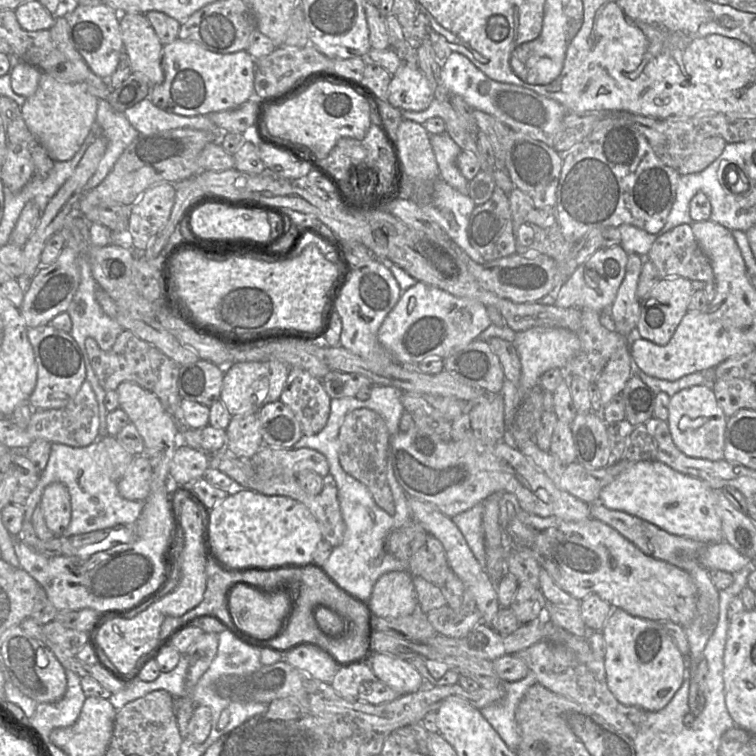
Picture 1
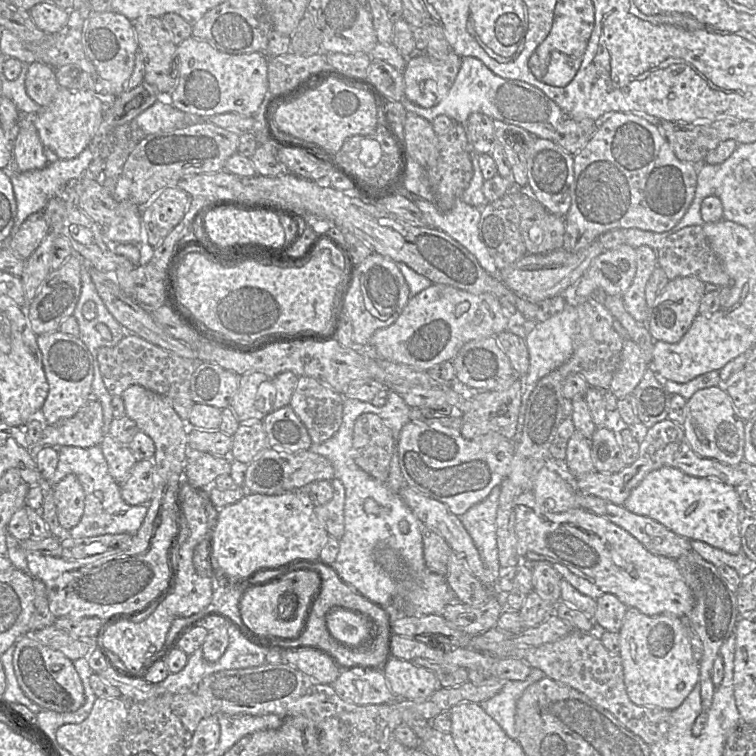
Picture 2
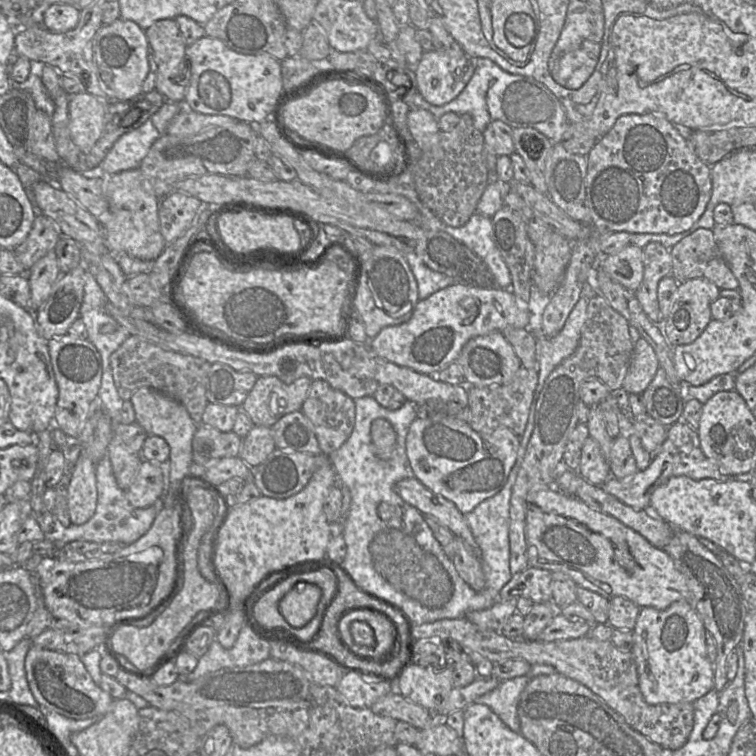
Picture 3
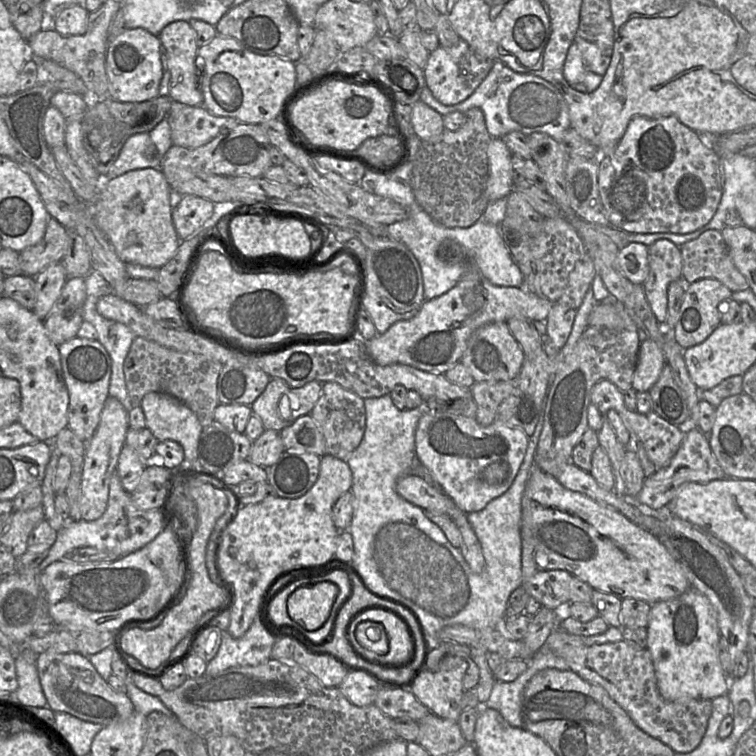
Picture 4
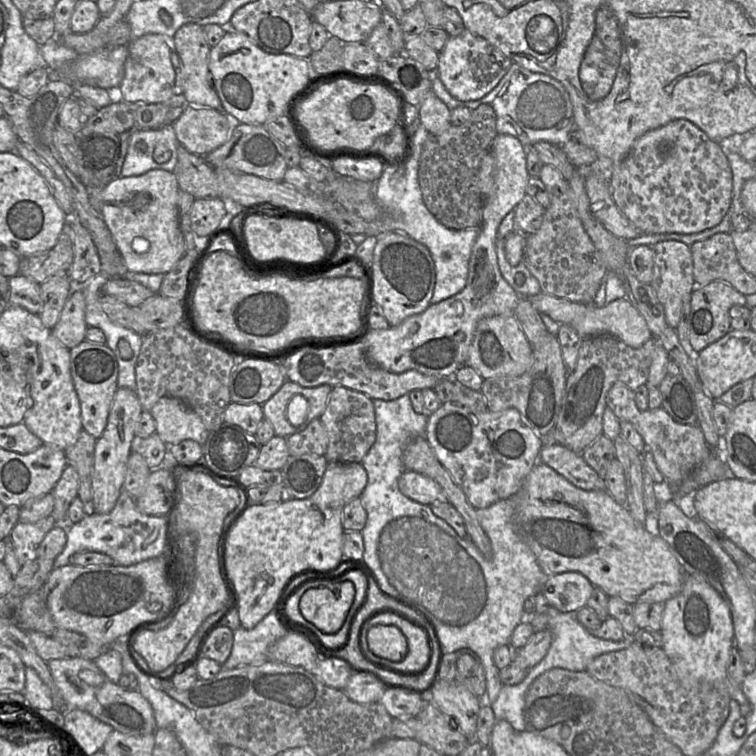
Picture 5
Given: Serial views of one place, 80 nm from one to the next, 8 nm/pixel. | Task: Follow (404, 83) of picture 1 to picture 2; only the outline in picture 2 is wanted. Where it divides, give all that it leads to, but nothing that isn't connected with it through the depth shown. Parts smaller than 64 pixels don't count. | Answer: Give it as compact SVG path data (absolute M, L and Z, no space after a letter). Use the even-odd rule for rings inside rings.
M450 51L446 59L430 59L415 53L403 72L405 99L423 107L437 105L449 92L461 66L462 57Z

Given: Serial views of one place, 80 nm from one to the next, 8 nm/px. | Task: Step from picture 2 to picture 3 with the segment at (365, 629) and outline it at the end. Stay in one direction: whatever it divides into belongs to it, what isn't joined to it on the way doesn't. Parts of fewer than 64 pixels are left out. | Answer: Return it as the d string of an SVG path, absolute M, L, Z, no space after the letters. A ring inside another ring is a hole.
M363 611L350 612L344 617L341 617L338 624L338 630L340 631L345 644L349 646L349 648L351 648L354 644L356 644L357 646L361 646L355 642L354 637L351 634L351 624L353 624L353 622L365 623L372 629L373 636L376 639L376 647L370 648L370 650L372 650L373 652L372 656L385 654L390 649L393 651L393 645L395 643L395 640L397 639L397 629L395 628L391 620L387 620L383 615L379 615L377 613L369 613Z

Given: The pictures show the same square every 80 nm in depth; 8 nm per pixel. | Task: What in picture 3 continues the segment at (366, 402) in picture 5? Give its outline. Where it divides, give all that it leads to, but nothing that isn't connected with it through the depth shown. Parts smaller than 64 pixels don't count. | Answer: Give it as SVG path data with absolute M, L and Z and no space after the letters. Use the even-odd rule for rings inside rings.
M312 380L300 410L311 422L323 454L339 449L351 435L355 425L355 401L323 380Z

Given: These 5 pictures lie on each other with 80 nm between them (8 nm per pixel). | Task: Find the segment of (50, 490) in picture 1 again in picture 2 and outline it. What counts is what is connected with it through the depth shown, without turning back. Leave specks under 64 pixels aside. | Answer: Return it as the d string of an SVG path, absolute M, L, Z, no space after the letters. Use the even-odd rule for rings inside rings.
M70 474L53 487L57 519L62 530L75 527L84 513L85 495L78 478Z

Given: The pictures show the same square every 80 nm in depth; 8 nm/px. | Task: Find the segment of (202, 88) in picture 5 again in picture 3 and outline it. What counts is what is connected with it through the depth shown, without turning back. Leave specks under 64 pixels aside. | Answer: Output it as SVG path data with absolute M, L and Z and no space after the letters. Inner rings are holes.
M175 19L159 20L144 31L152 57L156 63L156 89L175 102L183 102L191 73L190 64L185 53L187 45L177 22Z

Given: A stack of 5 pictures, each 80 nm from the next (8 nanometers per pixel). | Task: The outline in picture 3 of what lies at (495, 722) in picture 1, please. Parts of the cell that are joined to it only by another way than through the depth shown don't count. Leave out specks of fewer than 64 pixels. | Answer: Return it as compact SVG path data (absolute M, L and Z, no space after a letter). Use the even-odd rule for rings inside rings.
M531 665L531 670L526 675L501 681L495 689L479 698L476 703L488 706L510 730L520 733L518 705L522 692L532 678L554 673L557 671L551 665Z

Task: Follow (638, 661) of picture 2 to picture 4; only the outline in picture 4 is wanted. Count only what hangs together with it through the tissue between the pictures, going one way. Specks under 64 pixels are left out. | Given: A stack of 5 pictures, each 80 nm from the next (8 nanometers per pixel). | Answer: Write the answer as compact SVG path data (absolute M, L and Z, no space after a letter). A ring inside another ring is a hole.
M689 588L676 598L652 604L646 629L647 649L652 657L659 693L664 699L668 701L712 700L727 695L730 677L725 675L720 663L720 634L716 612L705 595Z

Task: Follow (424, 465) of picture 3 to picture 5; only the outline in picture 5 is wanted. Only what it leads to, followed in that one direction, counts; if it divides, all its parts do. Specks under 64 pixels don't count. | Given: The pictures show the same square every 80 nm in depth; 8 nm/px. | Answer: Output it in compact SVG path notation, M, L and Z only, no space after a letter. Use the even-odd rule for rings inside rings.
M444 403L428 417L424 436L439 462L450 473L453 482L463 490L470 504L476 509L486 508L516 494L526 476L539 462L544 446L541 437L522 421L519 411L515 408L498 412L472 412L460 405Z

